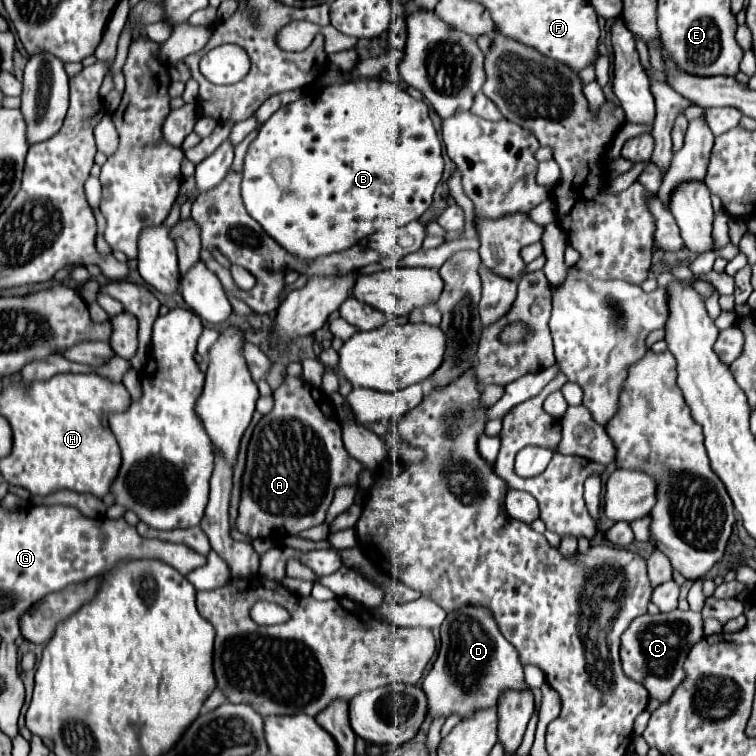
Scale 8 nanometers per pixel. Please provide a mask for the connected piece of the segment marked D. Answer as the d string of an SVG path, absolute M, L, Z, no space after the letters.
M459 609L449 613L441 625L439 655L421 683L427 697L427 717L459 715L467 719L477 709L491 709L499 705L503 691L527 691L529 685L523 677L523 665L517 649L499 633L487 609Z

